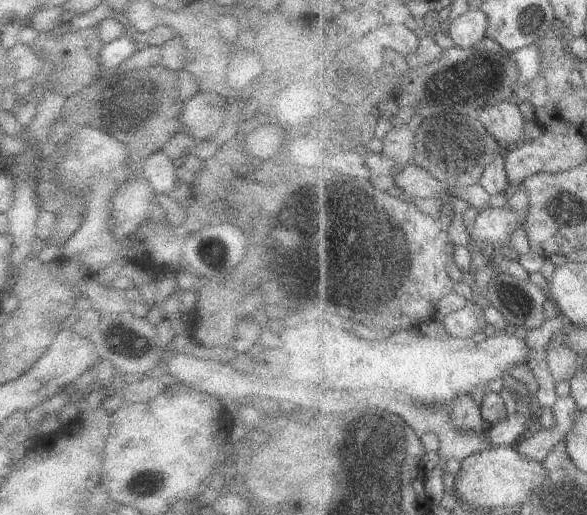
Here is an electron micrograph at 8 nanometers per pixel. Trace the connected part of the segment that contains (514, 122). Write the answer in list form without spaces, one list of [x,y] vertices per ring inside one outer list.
[[[513,99],[489,105],[477,113],[484,122],[489,132],[500,142],[503,147],[515,147],[527,142],[525,134],[525,113],[520,103]]]

